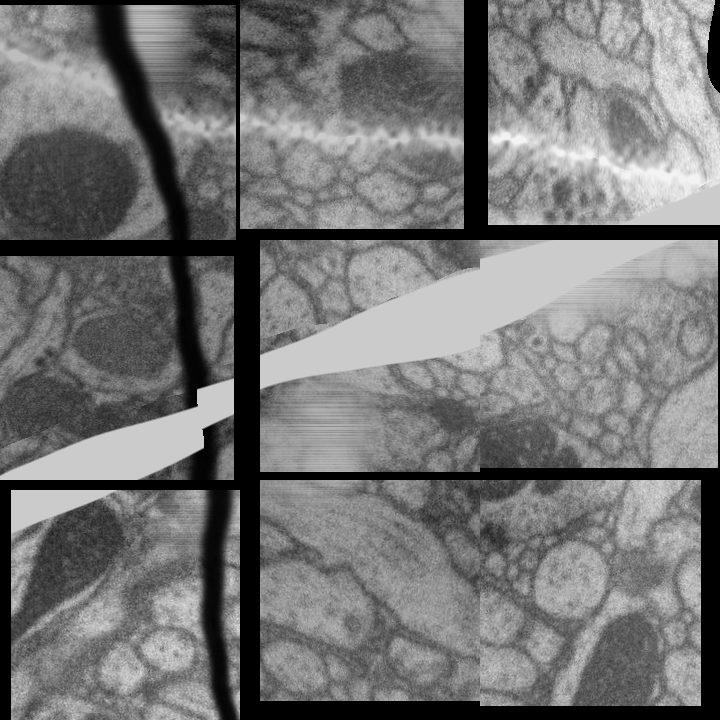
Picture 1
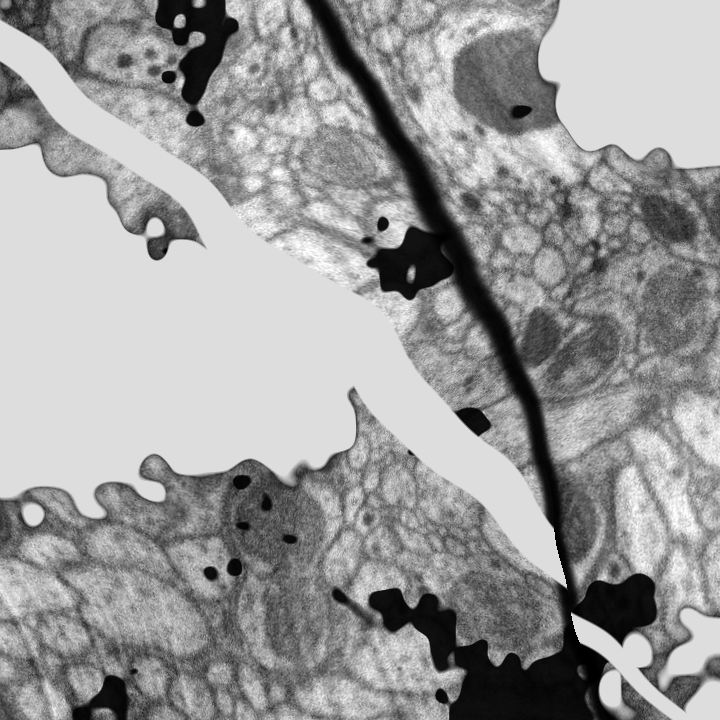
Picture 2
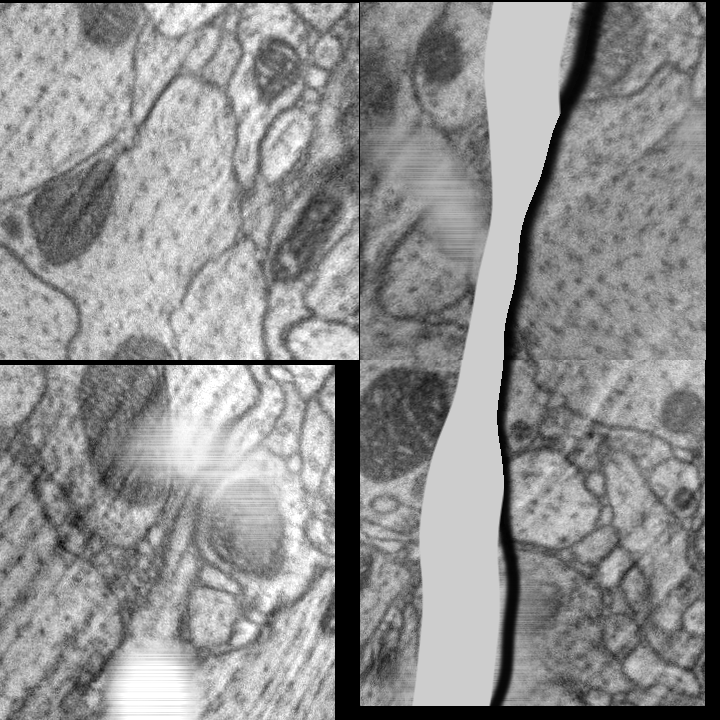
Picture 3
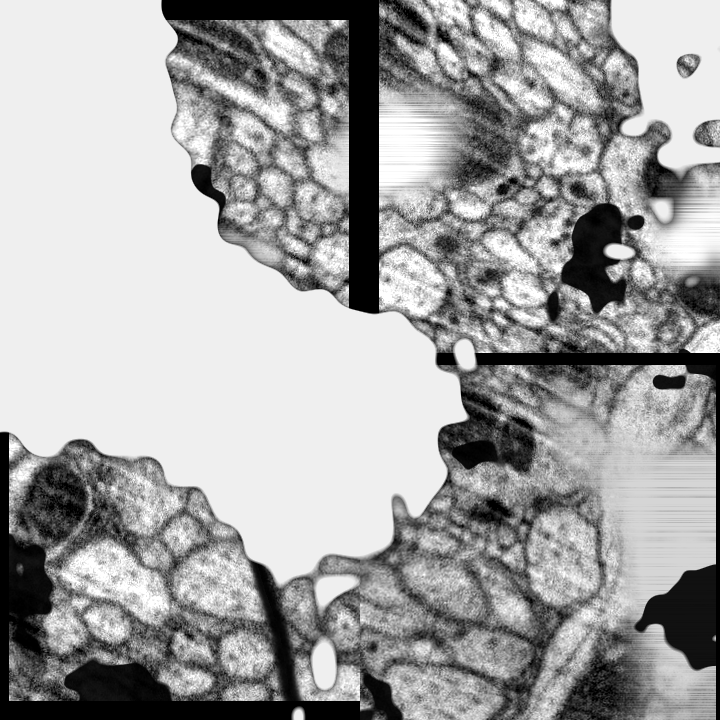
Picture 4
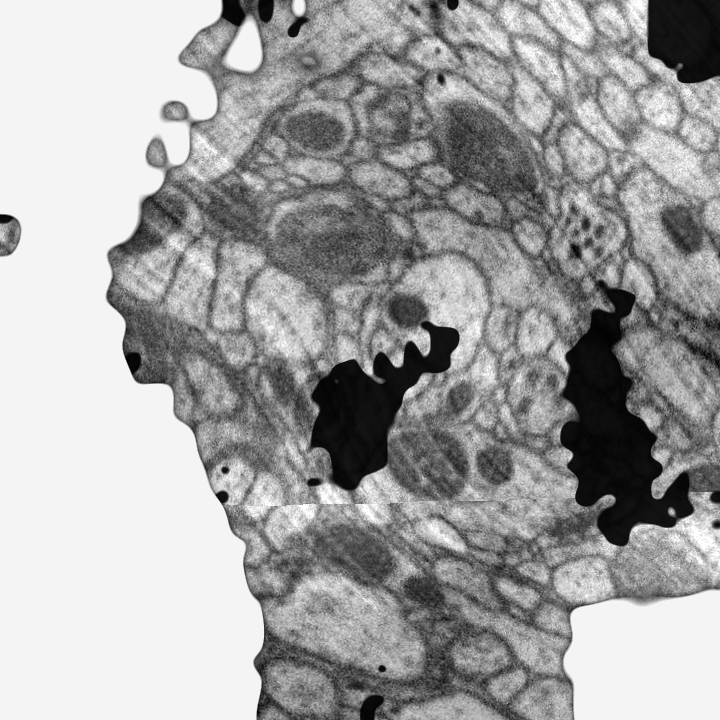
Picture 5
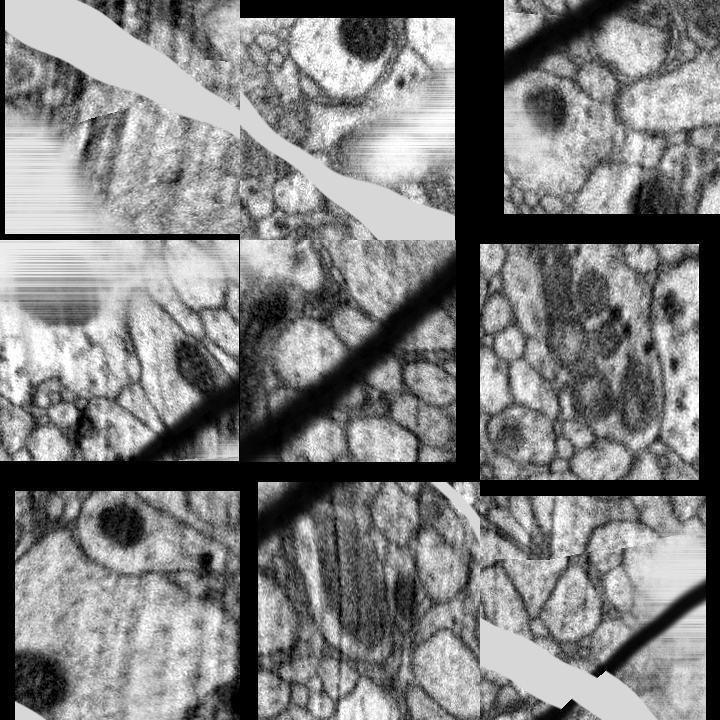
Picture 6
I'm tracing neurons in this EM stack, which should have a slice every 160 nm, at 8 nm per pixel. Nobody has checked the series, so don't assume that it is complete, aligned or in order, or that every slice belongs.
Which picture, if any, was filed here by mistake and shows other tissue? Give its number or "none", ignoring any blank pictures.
3

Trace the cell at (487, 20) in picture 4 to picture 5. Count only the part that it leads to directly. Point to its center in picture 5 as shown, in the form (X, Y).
(532, 105)

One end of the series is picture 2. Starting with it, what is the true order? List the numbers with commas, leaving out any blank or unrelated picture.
2, 6, 4, 1, 5

